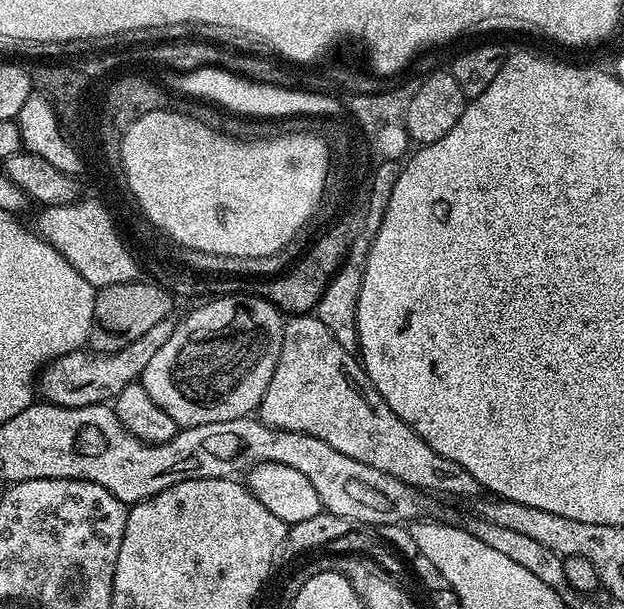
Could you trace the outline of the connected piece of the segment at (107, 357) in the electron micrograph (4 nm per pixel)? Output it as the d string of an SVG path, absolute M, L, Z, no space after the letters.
M171 317L163 318L154 328L150 328L134 344L126 344L113 354L97 354L88 348L74 352L66 352L49 362L38 375L38 394L45 402L53 402L55 406L99 406L111 403L130 384L140 381L142 372L146 372L146 364L150 364L150 356L170 340L176 322Z

